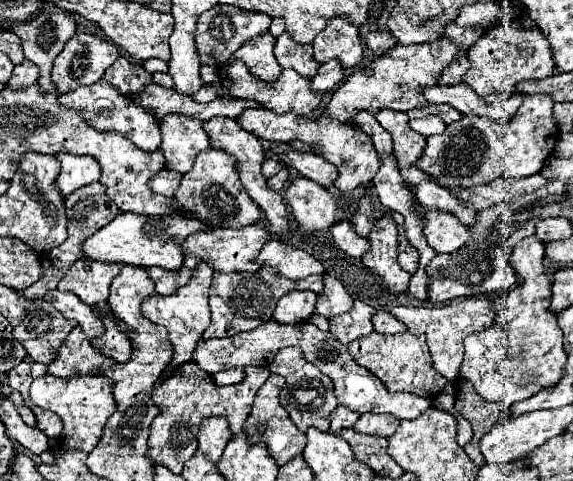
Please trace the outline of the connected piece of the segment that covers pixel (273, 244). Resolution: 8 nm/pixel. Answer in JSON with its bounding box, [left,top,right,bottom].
[256,238,324,280]

